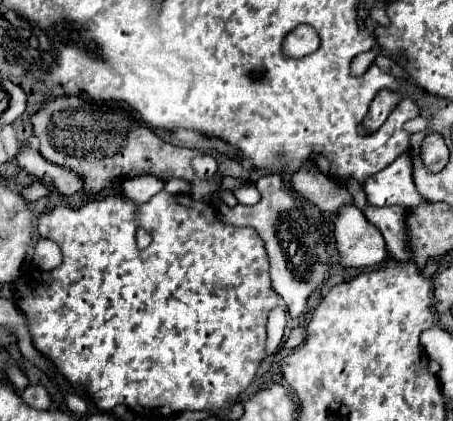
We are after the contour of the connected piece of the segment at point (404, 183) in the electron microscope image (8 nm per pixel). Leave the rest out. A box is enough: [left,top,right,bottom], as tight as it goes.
[365,151,425,209]

